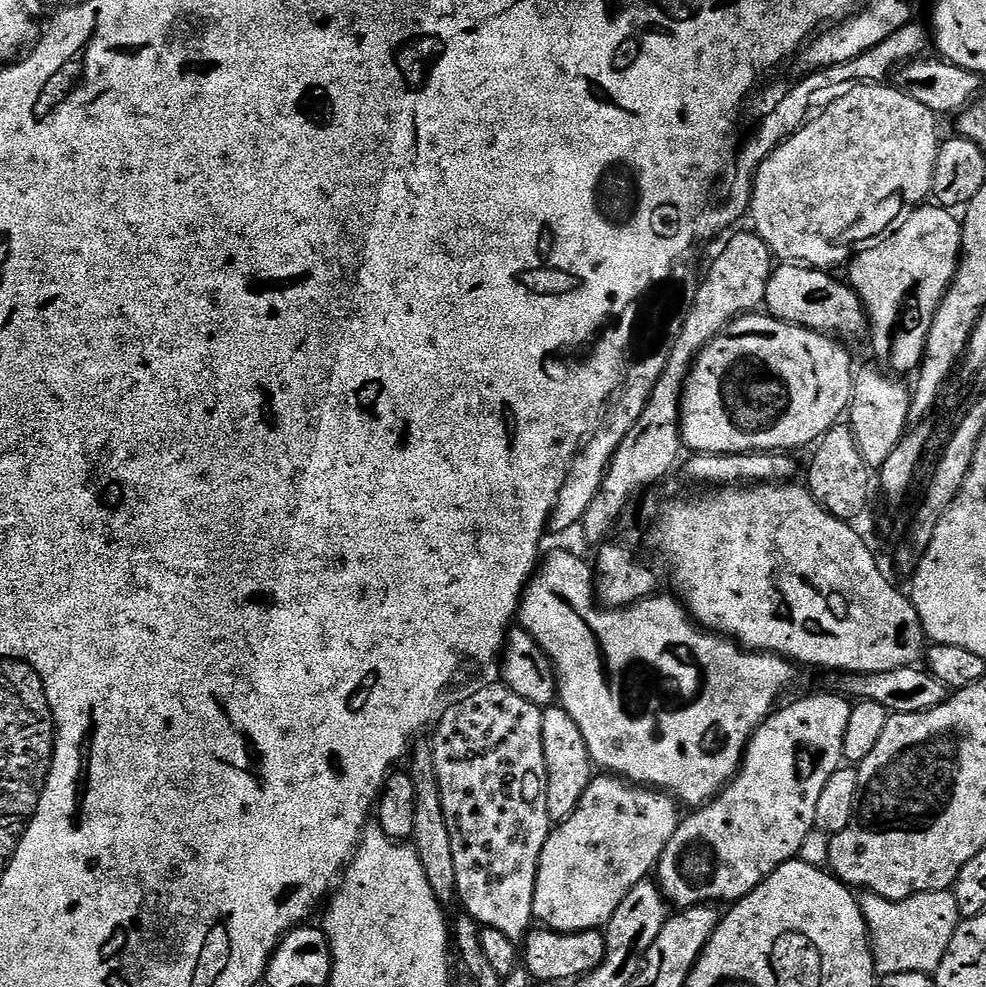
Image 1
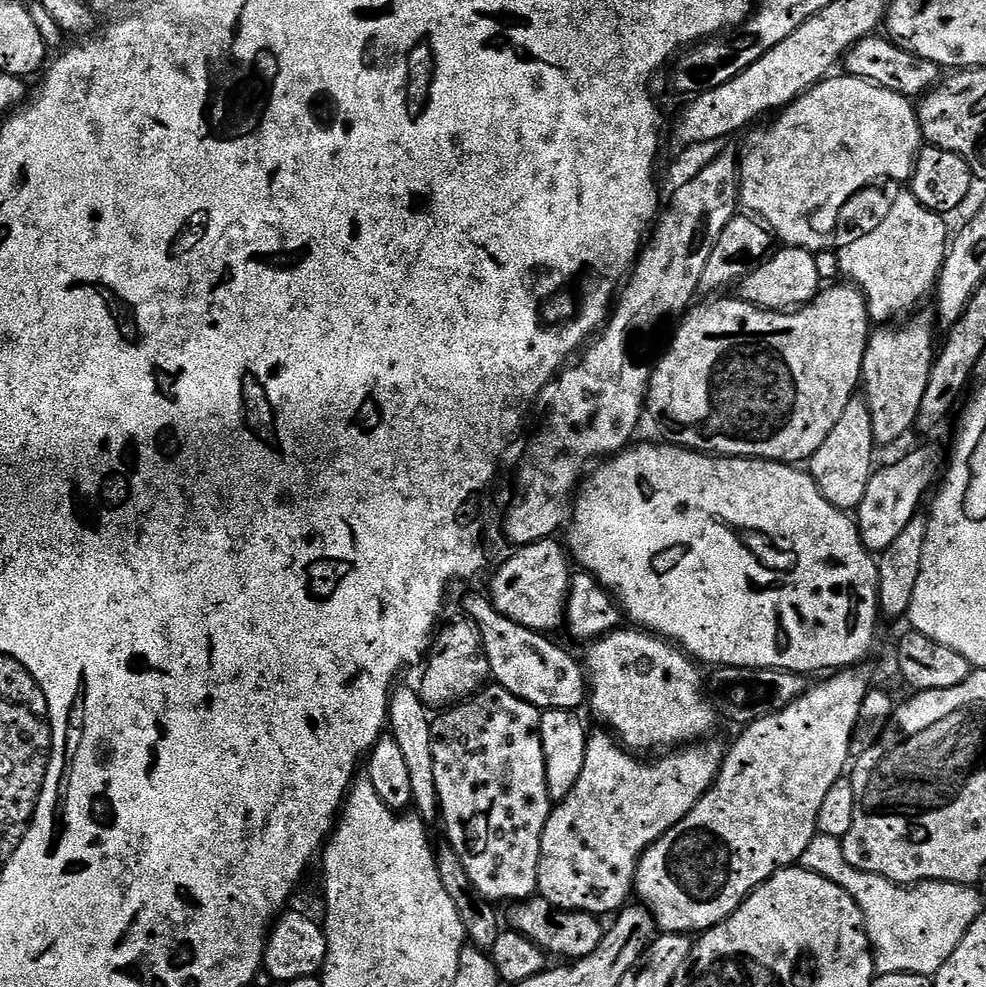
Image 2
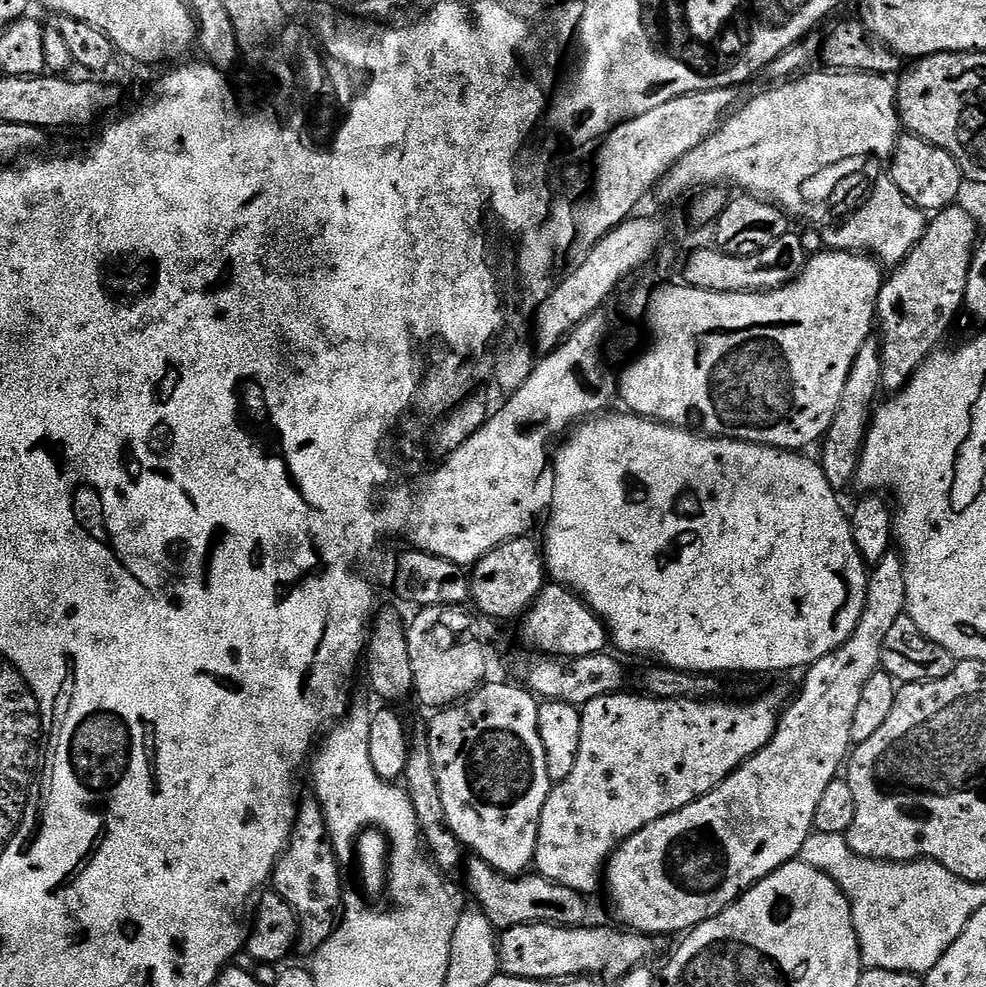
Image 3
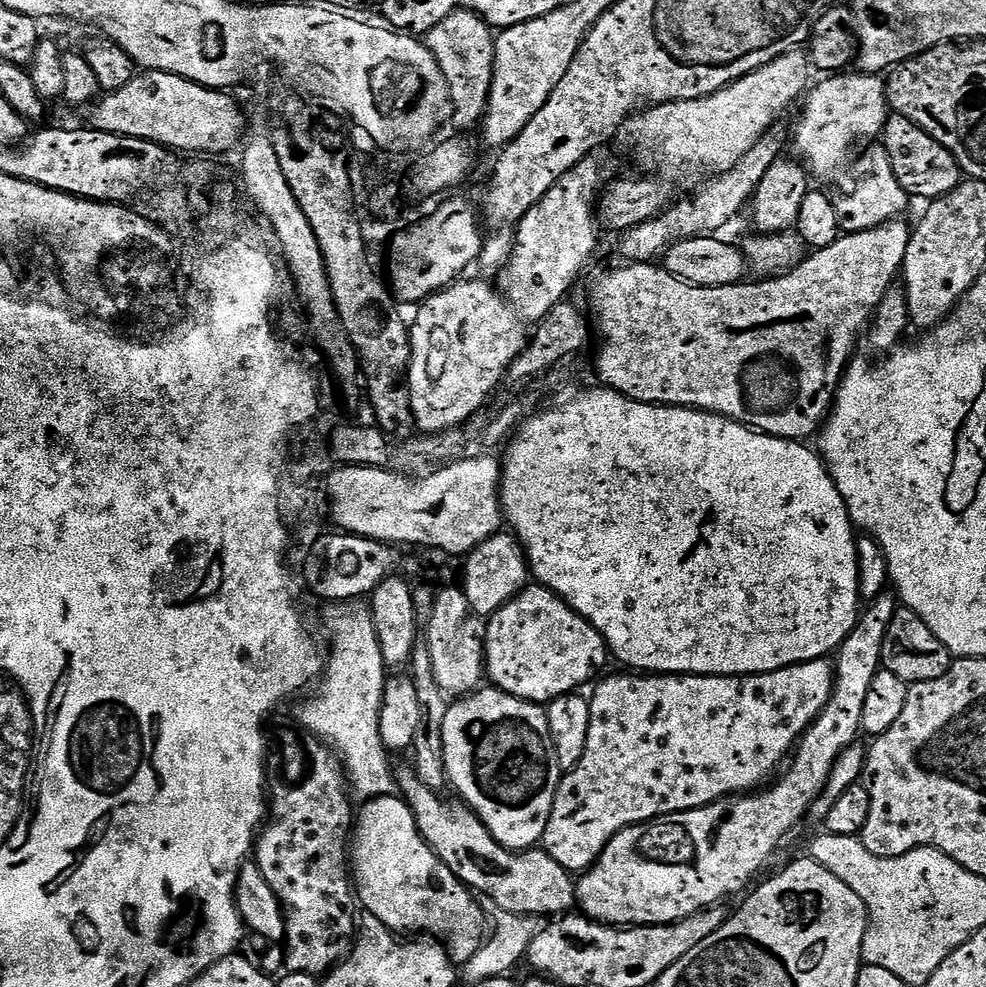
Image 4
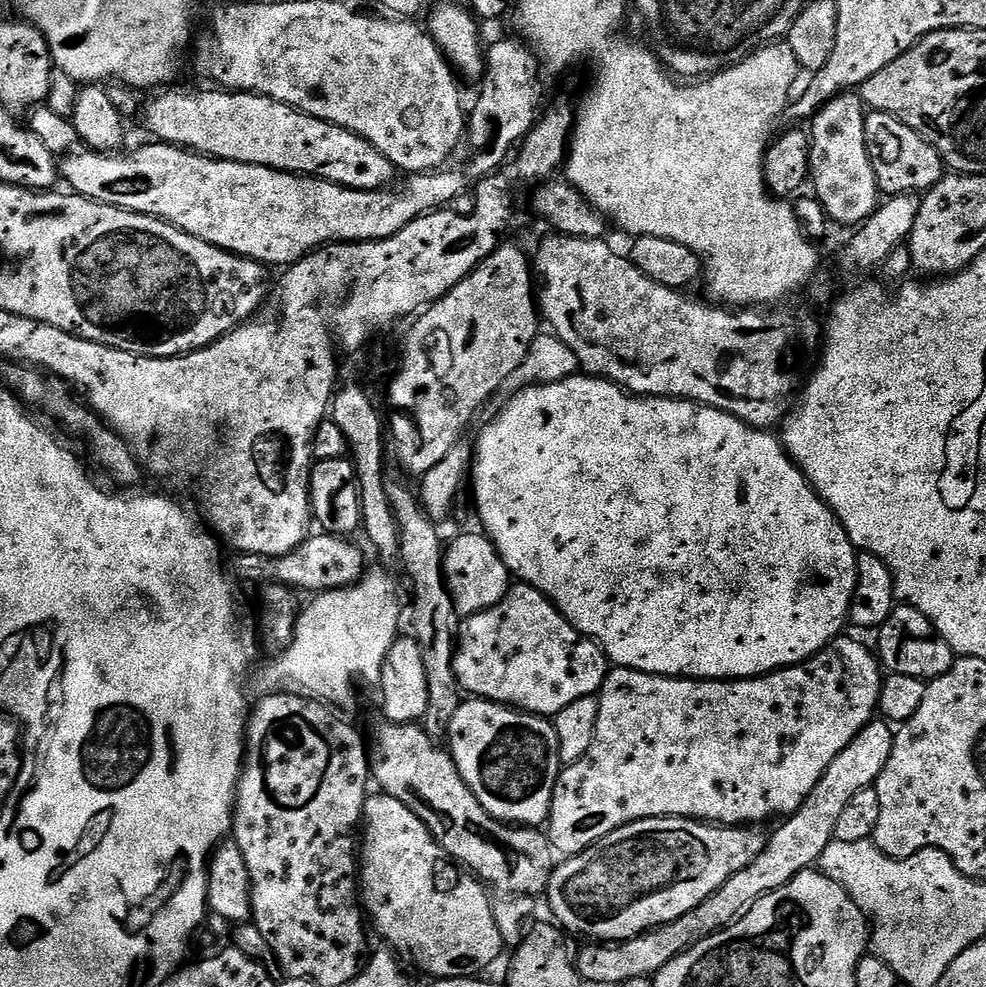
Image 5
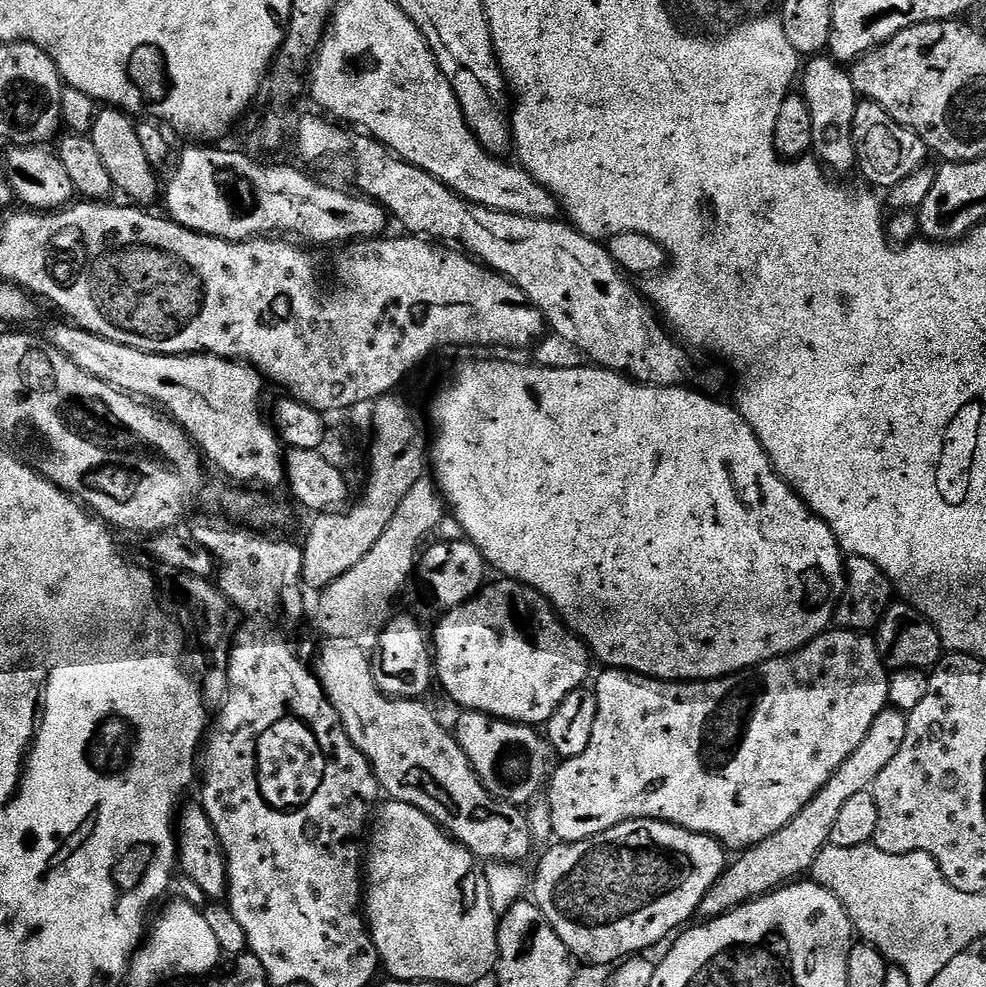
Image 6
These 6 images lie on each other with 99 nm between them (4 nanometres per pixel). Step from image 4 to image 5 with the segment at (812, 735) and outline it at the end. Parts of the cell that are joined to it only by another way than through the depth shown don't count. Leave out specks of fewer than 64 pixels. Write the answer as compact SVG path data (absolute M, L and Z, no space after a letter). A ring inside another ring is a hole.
M655 816L649 820L635 820L632 824L627 824L610 834L606 834L606 838L594 842L577 856L561 859L553 867L552 876L548 880L546 897L548 896L548 904L552 907L553 914L556 915L554 917L555 923L561 929L567 930L569 928L570 931L577 932L580 936L588 936L584 938L592 942L623 942L632 940L635 936L641 936L642 933L649 932L651 928L660 928L663 924L674 922L678 918L682 918L682 914L694 910L694 906L706 902L706 898L713 896L730 877L738 874L738 870L746 867L764 849L766 836L760 831L761 829L756 826L721 826L703 820L685 820L683 816Z

